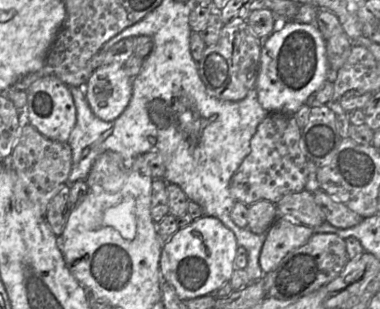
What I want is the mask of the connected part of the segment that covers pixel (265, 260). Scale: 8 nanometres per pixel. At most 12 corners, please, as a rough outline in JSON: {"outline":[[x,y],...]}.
{"outline":[[277,217],[260,253],[264,274],[314,234],[311,227]]}

